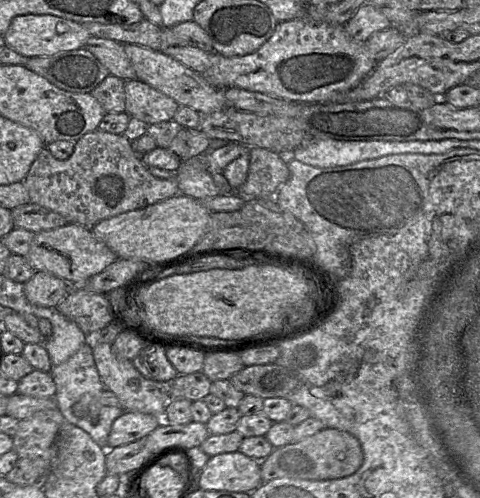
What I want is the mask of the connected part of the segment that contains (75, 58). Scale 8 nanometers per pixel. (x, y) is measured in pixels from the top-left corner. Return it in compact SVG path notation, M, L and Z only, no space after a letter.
M85 48L64 51L52 56L31 57L24 66L56 87L73 93L90 93L111 75Z

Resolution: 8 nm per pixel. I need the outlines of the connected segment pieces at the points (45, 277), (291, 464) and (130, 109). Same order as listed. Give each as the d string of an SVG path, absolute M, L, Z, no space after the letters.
M36 271L34 276L24 283L27 300L40 307L57 307L69 294L71 286L63 279L44 271Z
M325 427L298 442L274 448L260 461L260 470L263 482L283 477L322 481L354 474L361 467L363 460L362 446L356 437L336 428Z
M138 79L124 83L125 112L147 124L173 119L179 104L171 97Z

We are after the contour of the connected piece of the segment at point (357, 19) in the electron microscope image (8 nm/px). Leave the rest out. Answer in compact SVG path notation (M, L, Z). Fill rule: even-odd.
M371 4L362 5L345 24L348 34L360 42L365 42L374 33L390 27L392 27L390 20Z

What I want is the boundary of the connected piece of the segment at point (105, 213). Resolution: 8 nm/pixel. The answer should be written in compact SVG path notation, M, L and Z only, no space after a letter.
M100 129L88 132L77 140L73 153L66 160L56 159L46 147L43 148L22 182L29 193L30 203L61 214L69 223L85 227L93 227L104 219L155 204L180 193L176 177L164 179L153 176L124 134Z

